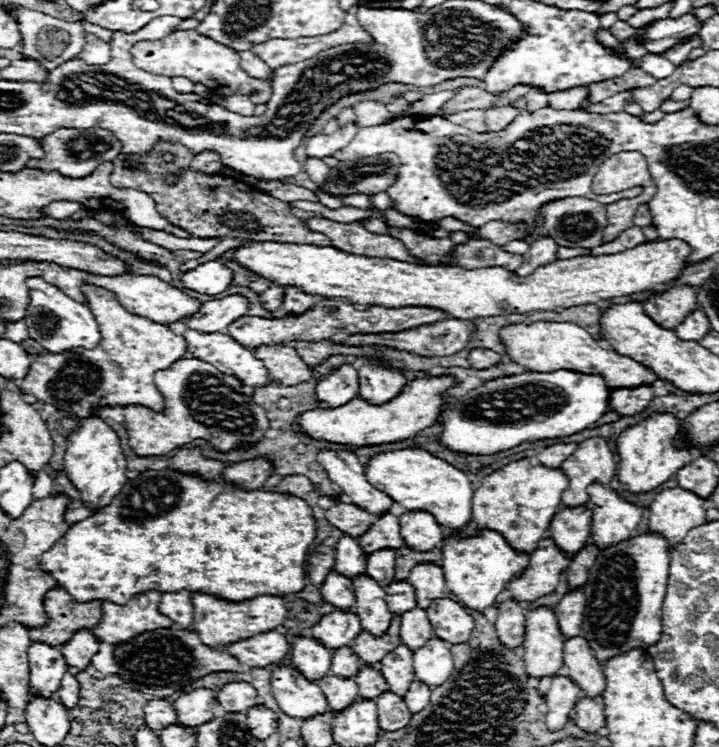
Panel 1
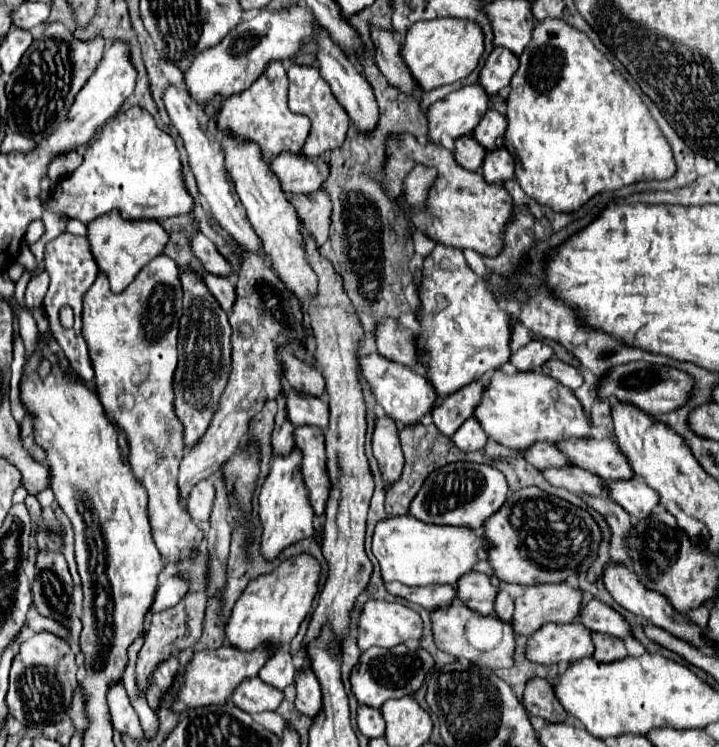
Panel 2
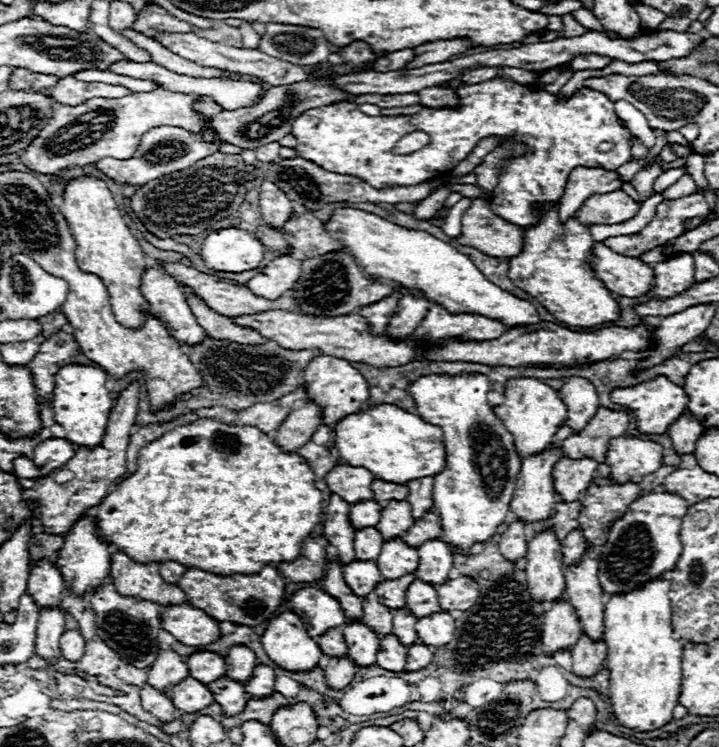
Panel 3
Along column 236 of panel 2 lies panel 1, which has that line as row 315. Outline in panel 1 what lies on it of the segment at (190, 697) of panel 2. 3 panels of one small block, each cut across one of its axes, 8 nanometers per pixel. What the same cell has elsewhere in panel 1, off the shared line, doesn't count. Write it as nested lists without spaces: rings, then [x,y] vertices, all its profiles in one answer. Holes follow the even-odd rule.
[[[684,285],[672,287],[666,292],[658,292],[658,296],[650,296],[650,300],[644,300],[642,308],[656,324],[674,330],[684,320],[684,316],[698,307],[697,289]]]

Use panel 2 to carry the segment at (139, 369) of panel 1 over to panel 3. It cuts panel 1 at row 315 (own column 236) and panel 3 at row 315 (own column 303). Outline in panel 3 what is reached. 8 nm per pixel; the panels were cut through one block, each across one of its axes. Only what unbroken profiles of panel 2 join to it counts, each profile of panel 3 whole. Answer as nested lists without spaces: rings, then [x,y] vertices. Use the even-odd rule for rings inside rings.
[[[76,178],[70,180],[64,192],[62,216],[66,218],[72,236],[76,240],[76,262],[82,272],[96,274],[110,292],[110,304],[116,320],[126,328],[140,328],[148,314],[148,302],[140,292],[142,272],[148,266],[148,258],[140,244],[124,224],[118,204],[106,182],[98,178]]]

